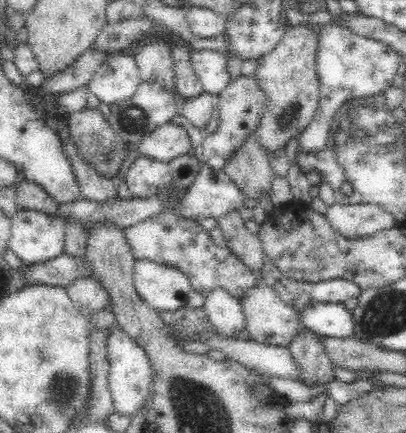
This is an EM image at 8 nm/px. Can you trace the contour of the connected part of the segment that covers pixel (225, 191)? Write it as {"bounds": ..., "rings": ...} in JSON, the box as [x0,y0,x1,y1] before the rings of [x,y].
{"bounds":[174,166,244,218],"rings":[[[202,166],[194,183],[180,197],[174,214],[184,218],[217,218],[244,205],[244,192],[222,169]]]}

